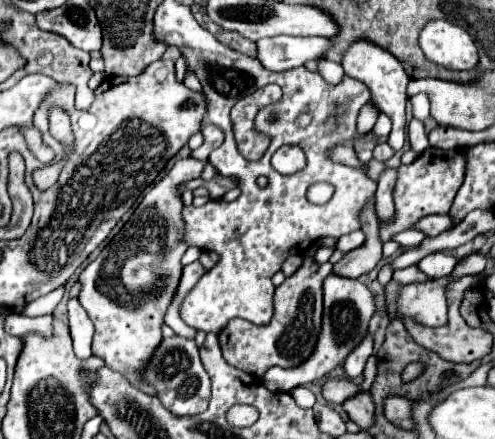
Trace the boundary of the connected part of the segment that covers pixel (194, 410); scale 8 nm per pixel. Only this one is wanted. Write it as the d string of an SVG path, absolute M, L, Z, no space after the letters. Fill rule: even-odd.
M181 336L163 338L161 348L157 348L157 356L153 356L153 364L149 364L149 372L145 372L145 380L157 388L161 404L173 414L195 416L207 410L211 398L211 380L199 360L199 350L193 340L181 340Z

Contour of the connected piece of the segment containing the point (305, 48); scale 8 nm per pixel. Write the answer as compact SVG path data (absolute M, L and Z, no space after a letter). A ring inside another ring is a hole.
M277 36L257 42L257 58L261 60L261 64L265 64L265 68L281 72L303 66L307 60L317 60L325 56L331 46L333 42L329 38Z

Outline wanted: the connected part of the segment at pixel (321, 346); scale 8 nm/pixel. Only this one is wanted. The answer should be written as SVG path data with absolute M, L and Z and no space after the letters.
M335 274L327 276L323 282L323 322L321 322L319 340L311 356L287 370L281 366L269 368L263 376L263 386L271 392L289 392L301 384L325 378L331 370L343 366L345 358L363 342L373 314L375 314L375 296L363 282L339 278Z

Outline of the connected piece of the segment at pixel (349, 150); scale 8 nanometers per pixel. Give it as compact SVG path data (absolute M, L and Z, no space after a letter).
M351 142L333 148L333 160L343 162L343 164L349 164L349 166L353 166L353 168L359 168L363 174L367 174L367 166L365 166L365 162L361 162L361 160L357 158L357 150L353 148Z

